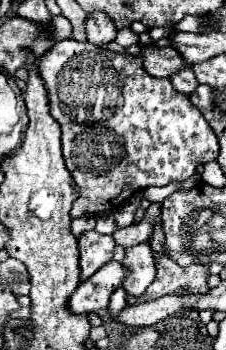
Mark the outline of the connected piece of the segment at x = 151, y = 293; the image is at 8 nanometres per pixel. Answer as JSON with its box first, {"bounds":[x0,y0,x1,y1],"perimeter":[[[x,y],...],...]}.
{"bounds":[127,256,207,304],"perimeter":[[[159,256],[157,260],[157,276],[153,284],[147,288],[143,298],[127,296],[127,304],[137,304],[145,300],[157,300],[165,294],[183,294],[183,292],[207,292],[207,266],[189,266],[179,268],[173,260]]]}

